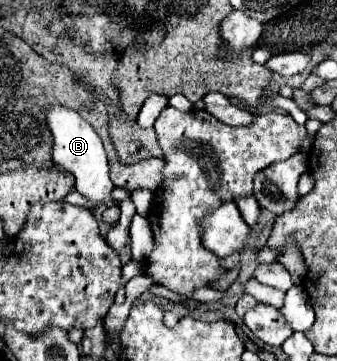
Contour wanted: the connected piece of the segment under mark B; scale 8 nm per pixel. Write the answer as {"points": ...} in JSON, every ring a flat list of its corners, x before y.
{"points":[[48,104,44,108,46,112,46,124,52,132,54,138,54,146,52,146,52,158,54,164,60,170,66,170,70,174,74,174,76,178,76,192,80,192,82,196,86,196,90,202,98,202,98,204,114,204,112,200,112,180,108,176,108,160,106,160,106,150,104,144,100,140,100,136,96,134,96,130,92,128,90,122,86,122,76,110,68,108,68,106,60,106,60,104]]}

